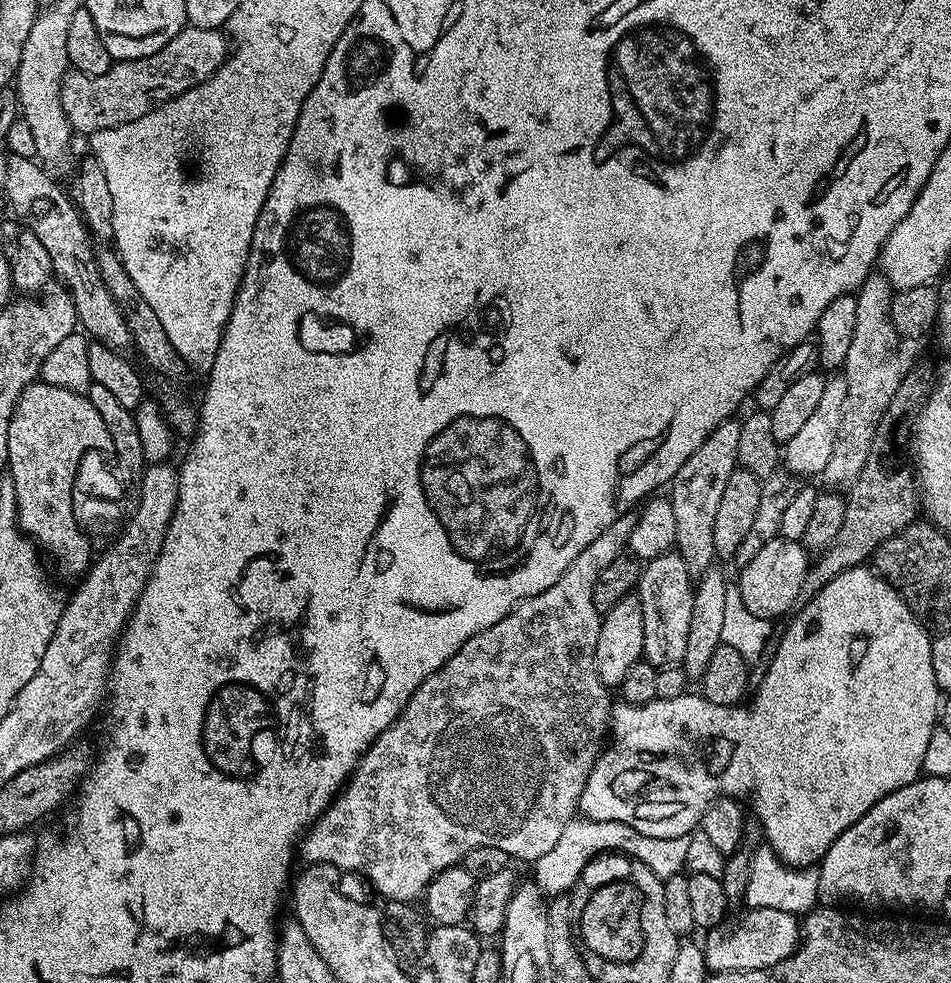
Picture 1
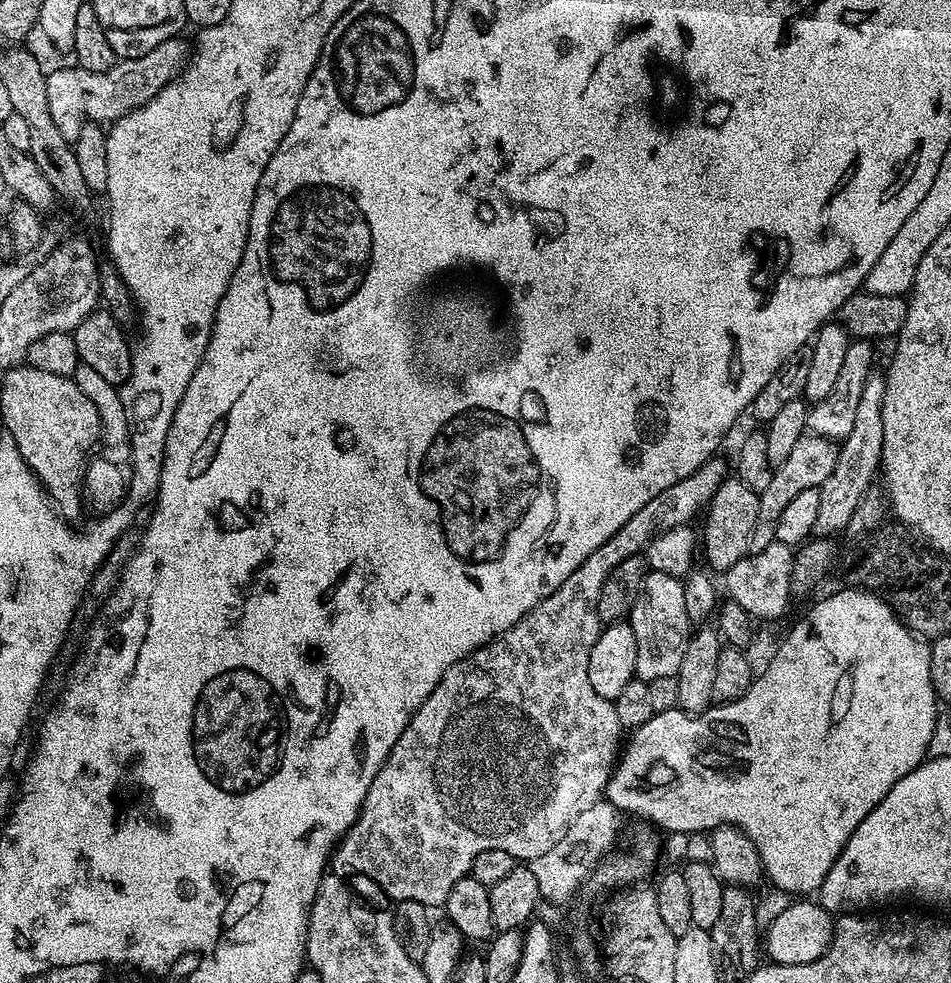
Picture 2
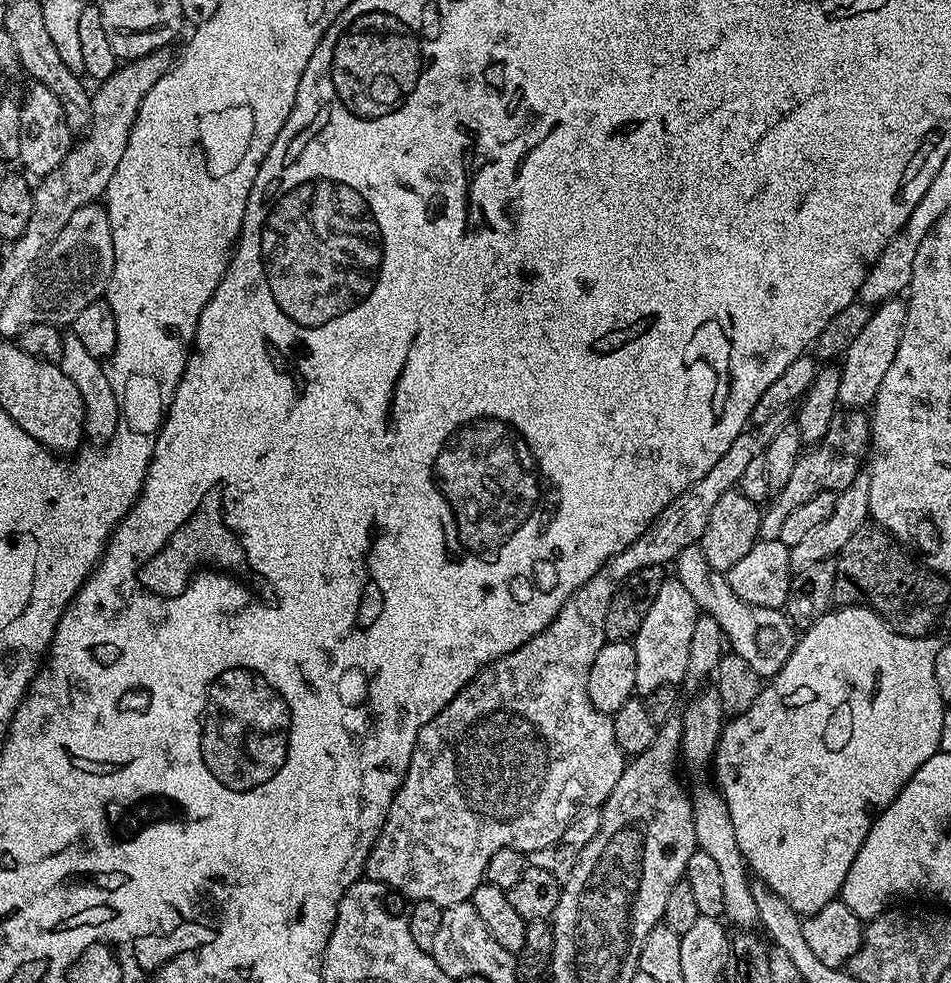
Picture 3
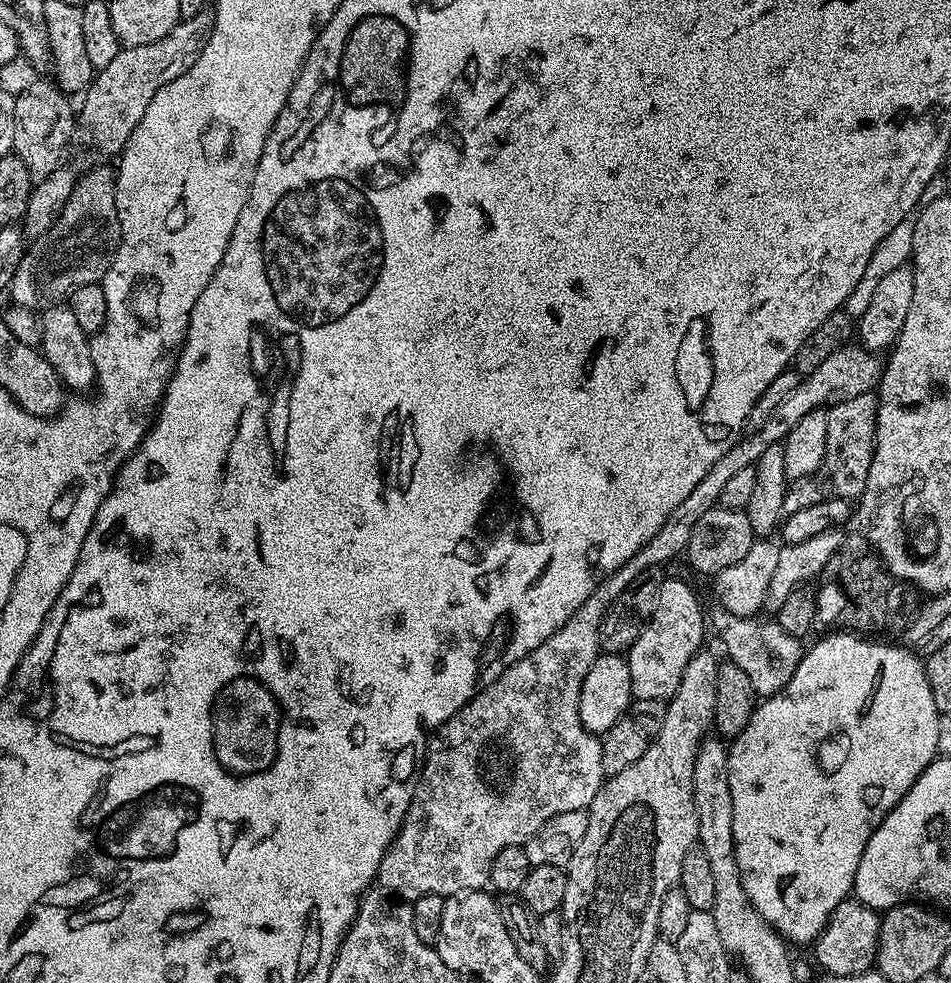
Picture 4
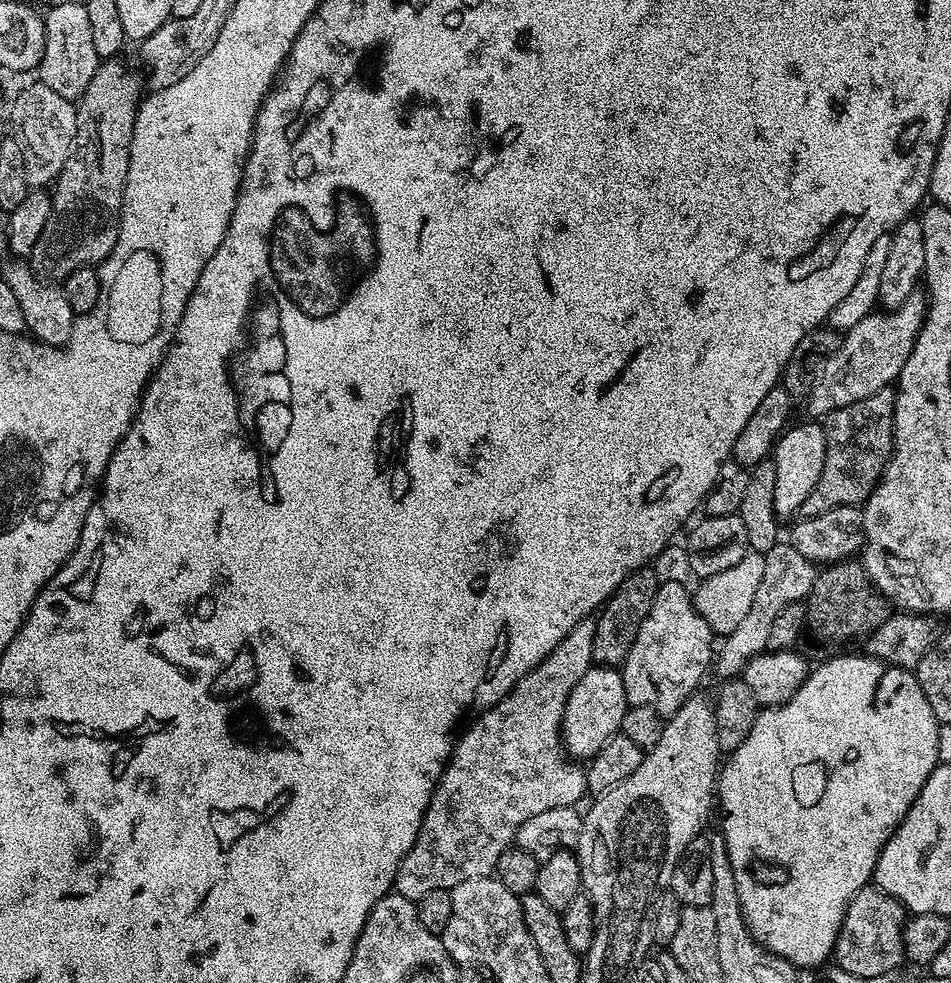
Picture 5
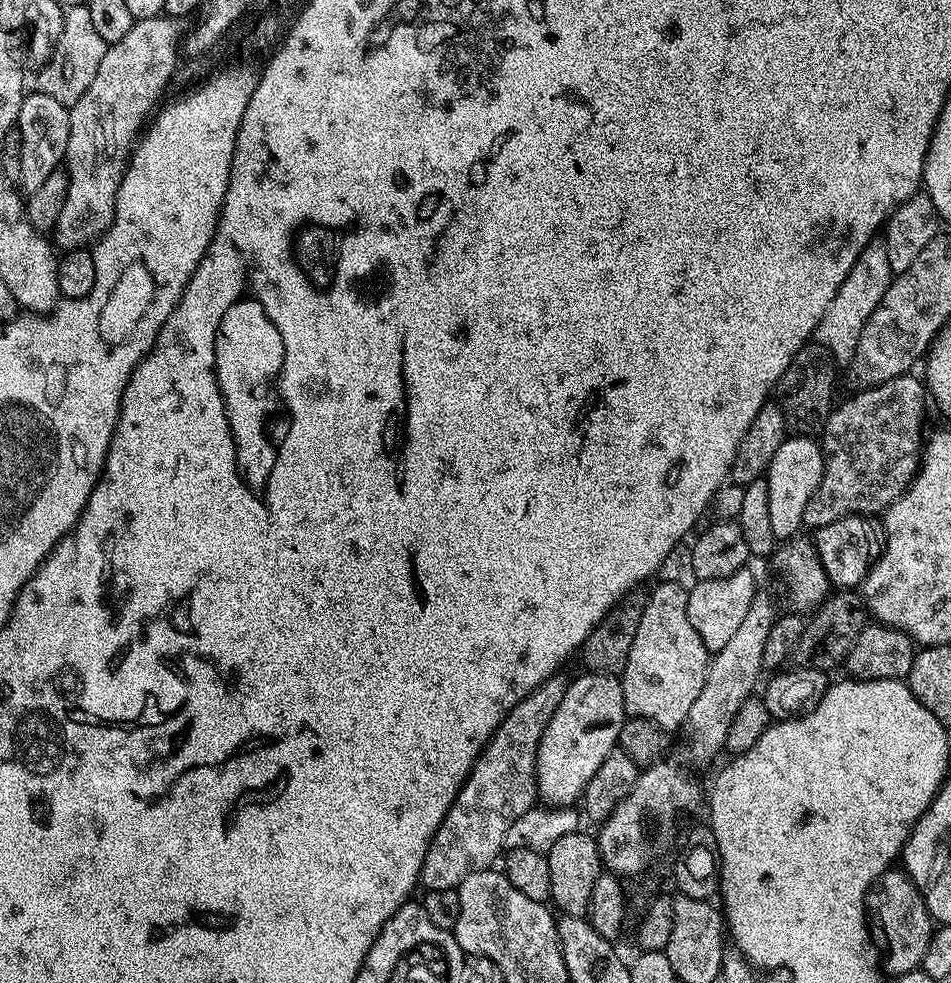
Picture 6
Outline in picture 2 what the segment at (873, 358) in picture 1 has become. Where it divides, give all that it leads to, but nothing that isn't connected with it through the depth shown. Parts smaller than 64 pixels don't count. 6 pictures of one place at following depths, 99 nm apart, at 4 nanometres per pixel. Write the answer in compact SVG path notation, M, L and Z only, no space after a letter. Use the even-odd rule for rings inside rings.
M874 374L866 382L866 390L862 390L862 399L858 402L858 411L854 417L854 427L850 430L850 434L839 445L840 453L838 454L838 462L834 466L834 470L830 474L830 478L826 478L826 482L820 485L820 501L818 502L818 519L814 521L814 530L812 536L816 538L832 538L837 534L843 533L848 527L850 518L854 515L854 510L858 504L862 502L863 496L873 487L875 478L878 476L880 467L880 455L882 454L882 398L884 397L884 376Z

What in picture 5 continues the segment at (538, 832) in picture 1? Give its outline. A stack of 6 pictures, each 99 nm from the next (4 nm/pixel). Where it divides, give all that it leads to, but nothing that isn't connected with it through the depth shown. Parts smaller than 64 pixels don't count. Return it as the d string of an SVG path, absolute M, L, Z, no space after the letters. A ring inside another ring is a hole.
M917 290L902 302L902 306L873 310L853 328L847 329L836 351L819 365L812 391L806 397L808 412L812 415L809 417L826 417L835 408L850 406L850 402L870 398L870 394L878 394L883 388L895 385L906 358L910 358L910 350L914 350L914 342L924 325L925 311L925 293ZM595 619L578 622L578 626L554 646L552 653L533 672L523 676L493 708L483 709L477 715L480 717L461 736L459 733L455 737L452 755L432 791L418 838L396 871L394 888L401 896L415 902L430 894L430 890L450 890L458 886L458 882L493 875L500 855L513 847L522 822L545 810L554 810L558 806L571 808L581 803L579 800L588 792L588 777L585 769L565 752L562 729L570 690L578 686L578 678L594 664L595 629Z

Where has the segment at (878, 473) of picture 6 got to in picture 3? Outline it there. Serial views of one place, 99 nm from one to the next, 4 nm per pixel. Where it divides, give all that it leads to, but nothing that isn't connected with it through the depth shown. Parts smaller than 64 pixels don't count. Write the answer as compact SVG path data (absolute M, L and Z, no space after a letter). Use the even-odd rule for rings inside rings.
M848 410L838 414L830 422L830 430L826 430L823 438L809 447L796 459L794 472L782 486L767 501L760 518L760 539L778 540L782 530L782 522L794 506L802 506L806 498L819 492L839 493L840 489L851 484L853 476L857 475L856 463L860 460L860 451L867 449L870 444L870 416L864 410Z

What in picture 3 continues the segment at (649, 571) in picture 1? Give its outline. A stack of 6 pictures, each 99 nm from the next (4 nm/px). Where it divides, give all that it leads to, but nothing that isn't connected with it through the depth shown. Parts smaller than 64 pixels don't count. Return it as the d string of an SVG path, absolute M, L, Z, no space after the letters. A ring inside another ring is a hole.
M665 578L662 582L662 586L658 586L658 594L654 598L654 602L650 606L648 610L646 610L646 616L642 618L642 626L639 630L636 631L636 635L634 637L634 643L636 646L636 692L640 694L647 694L649 692L653 692L654 690L658 690L662 686L676 686L679 685L679 680L682 681L688 675L688 663L690 662L690 637L694 634L694 622L696 621L696 617L698 615L698 609L696 607L696 603L694 602L694 598L690 598L690 593L687 592L686 586L682 586L682 582L675 578Z

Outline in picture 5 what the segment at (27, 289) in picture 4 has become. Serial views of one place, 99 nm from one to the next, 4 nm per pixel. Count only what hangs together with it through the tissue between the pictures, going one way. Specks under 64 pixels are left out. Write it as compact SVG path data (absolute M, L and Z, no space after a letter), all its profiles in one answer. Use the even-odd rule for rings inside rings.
M104 62L96 69L94 78L90 78L90 86L86 86L86 90L78 97L76 104L76 137L72 140L72 149L66 158L66 166L62 166L60 176L55 180L54 187L51 189L52 197L52 213L48 218L48 224L45 225L40 237L34 242L34 248L30 257L30 264L33 269L41 277L51 278L53 281L63 281L65 276L69 276L74 270L79 268L91 268L99 265L106 257L111 256L116 241L118 240L118 230L120 229L120 203L124 197L124 186L128 178L128 147L132 141L132 131L134 130L134 122L136 121L136 112L140 107L142 99L142 91L140 92L140 84L142 88L142 80L135 76L128 68L116 64L120 62Z

